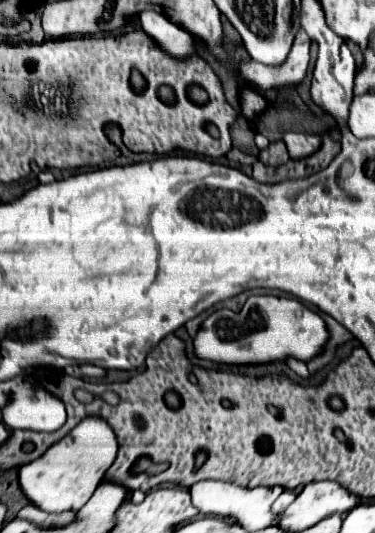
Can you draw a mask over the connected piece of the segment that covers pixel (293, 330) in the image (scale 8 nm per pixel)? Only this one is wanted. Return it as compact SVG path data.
M252 295L240 311L218 309L206 317L194 337L194 353L198 359L206 359L218 365L264 365L286 361L294 357L298 361L312 361L322 353L330 339L330 331L320 313L308 309L294 297Z

